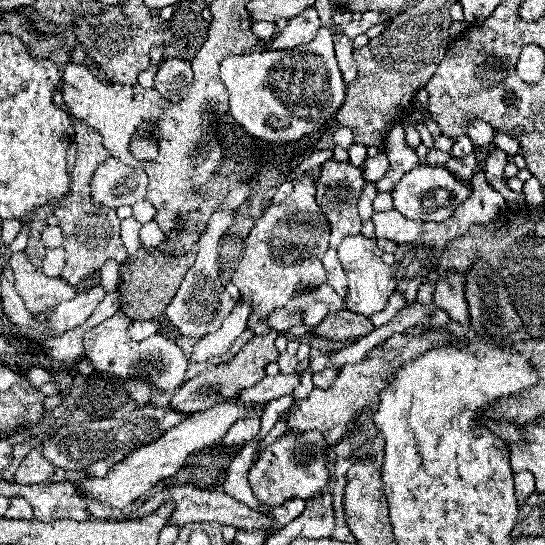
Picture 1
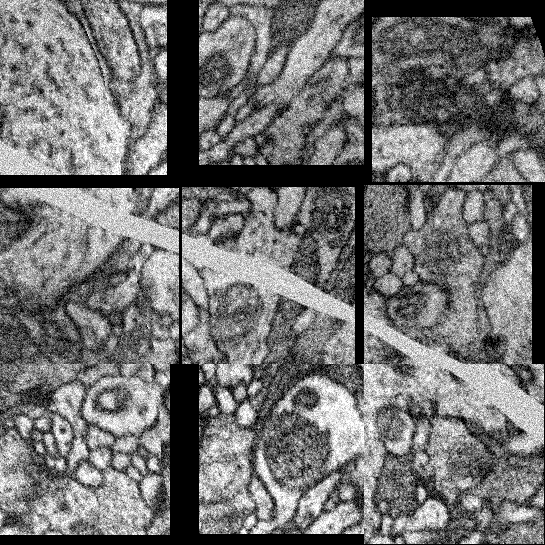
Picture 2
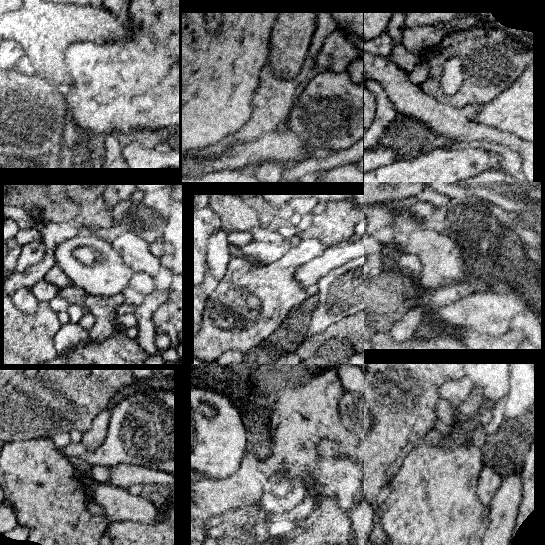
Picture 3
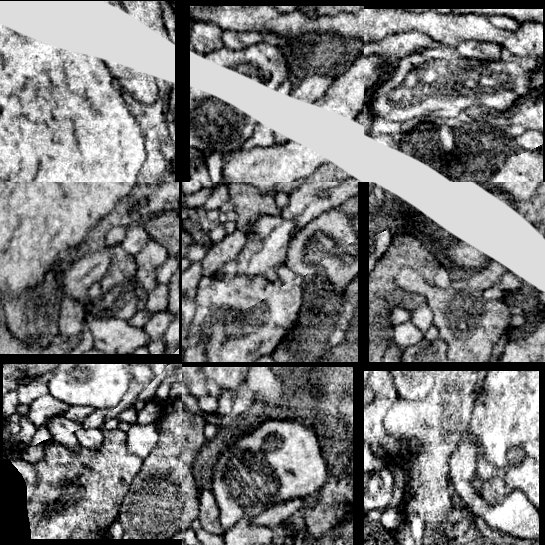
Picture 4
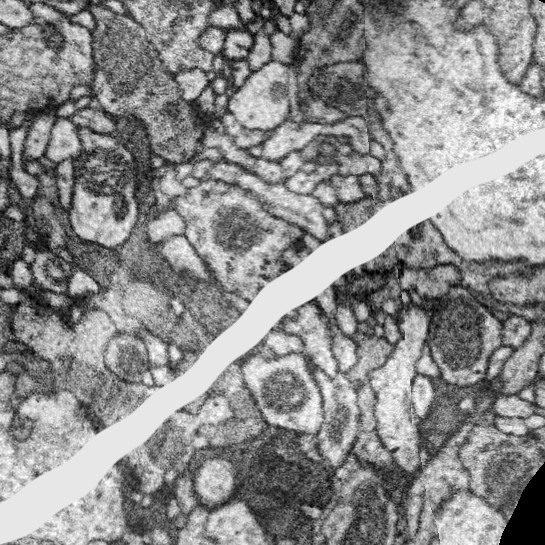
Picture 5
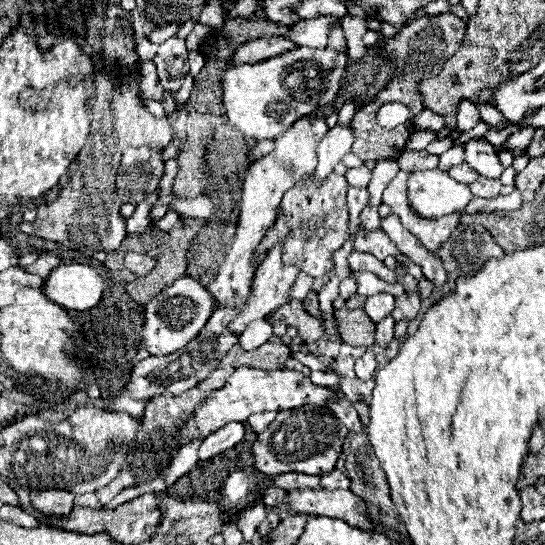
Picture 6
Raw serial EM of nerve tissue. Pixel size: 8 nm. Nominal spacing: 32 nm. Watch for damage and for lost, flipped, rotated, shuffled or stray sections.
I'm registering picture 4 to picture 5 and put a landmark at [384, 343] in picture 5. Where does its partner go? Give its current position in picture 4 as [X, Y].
[230, 196]

